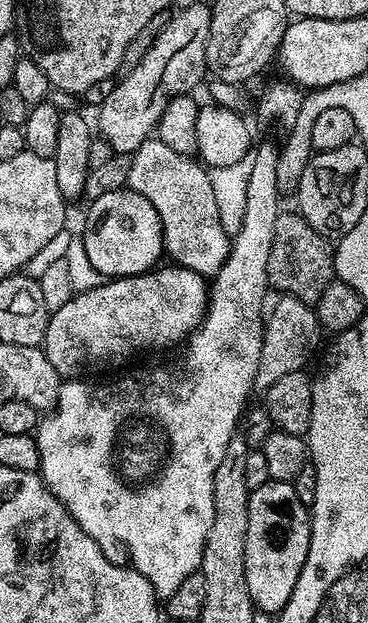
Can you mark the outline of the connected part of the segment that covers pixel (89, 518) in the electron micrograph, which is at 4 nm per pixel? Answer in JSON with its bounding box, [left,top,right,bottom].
[36,145,280,599]

